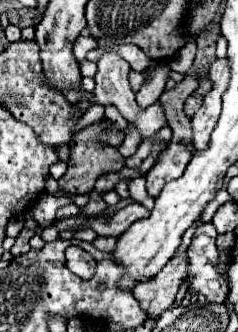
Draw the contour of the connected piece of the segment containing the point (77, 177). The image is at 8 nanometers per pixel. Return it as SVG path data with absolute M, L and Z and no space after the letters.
M100 119L84 129L80 129L80 133L74 133L74 139L70 141L70 163L68 163L68 171L66 175L58 181L60 183L60 189L64 193L90 193L94 189L94 183L96 179L102 175L102 173L108 173L108 171L120 171L124 169L124 157L120 155L118 147L112 147L112 145L104 145L100 141L102 135L110 135L110 133L120 133L120 129L108 119Z

